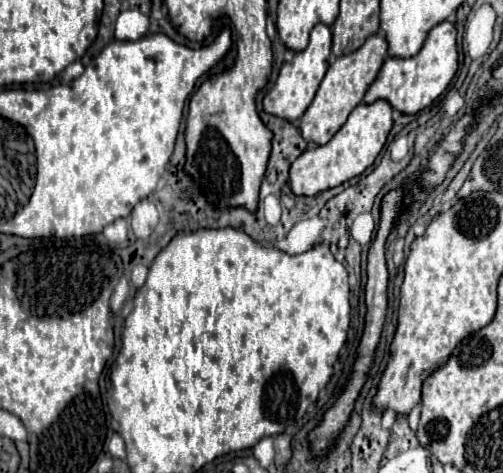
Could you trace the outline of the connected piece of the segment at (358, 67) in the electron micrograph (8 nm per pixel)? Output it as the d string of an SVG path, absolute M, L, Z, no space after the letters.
M372 34L356 52L344 54L330 64L326 76L320 82L320 88L318 88L312 104L302 114L300 132L306 142L314 142L314 144L322 146L340 130L340 126L346 122L348 114L362 102L368 86L374 82L378 70L382 68L386 52L388 52L386 38L380 34Z

